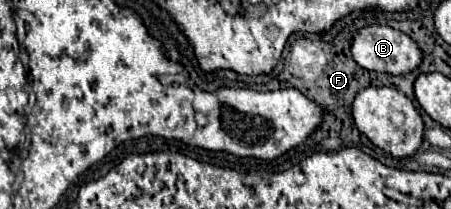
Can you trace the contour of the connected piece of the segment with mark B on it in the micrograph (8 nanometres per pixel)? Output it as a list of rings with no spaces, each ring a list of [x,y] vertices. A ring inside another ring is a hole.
[[[367,26],[367,28],[363,28],[355,36],[355,40],[351,44],[351,52],[353,52],[355,62],[361,68],[373,70],[373,72],[387,72],[393,76],[409,74],[409,72],[417,70],[423,62],[423,52],[417,46],[417,42],[411,40],[407,34],[403,34],[395,28],[389,28],[389,26]]]

